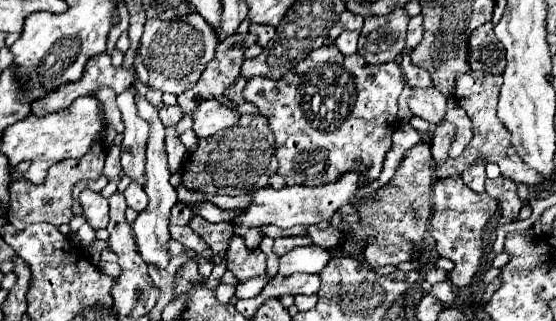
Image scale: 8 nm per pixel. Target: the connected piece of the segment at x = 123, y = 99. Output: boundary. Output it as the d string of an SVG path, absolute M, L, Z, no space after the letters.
M129 87L121 95L117 95L117 107L121 111L125 133L121 143L121 167L125 175L139 187L145 187L145 149L149 125L137 117L135 109L135 87Z

